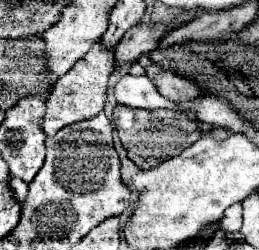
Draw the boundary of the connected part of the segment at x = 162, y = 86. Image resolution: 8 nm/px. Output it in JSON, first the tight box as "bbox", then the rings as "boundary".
{"bbox":[138,56,200,102],"boundary":[[[140,56],[138,62],[144,66],[148,78],[154,82],[154,86],[158,88],[158,92],[160,92],[164,98],[168,98],[168,100],[172,100],[172,102],[184,102],[184,100],[194,100],[196,96],[200,96],[200,88],[198,88],[196,84],[192,84],[192,82],[186,80],[186,78],[176,76],[176,74],[170,72],[170,70],[160,68],[160,66],[154,64],[148,56]]]}

